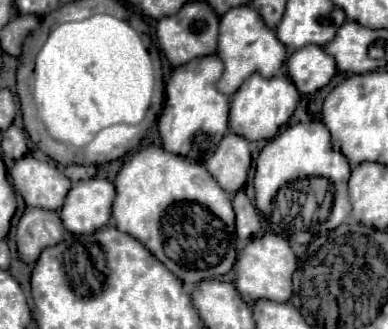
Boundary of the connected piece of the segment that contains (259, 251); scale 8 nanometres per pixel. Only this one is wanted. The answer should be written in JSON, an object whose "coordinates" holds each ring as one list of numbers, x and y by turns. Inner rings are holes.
{"coordinates":[[268,233,264,237,252,239,236,259,236,289,248,305,254,305,258,299,270,301,288,301,292,297,292,275,296,271,298,259,290,249,290,243,280,235]]}

